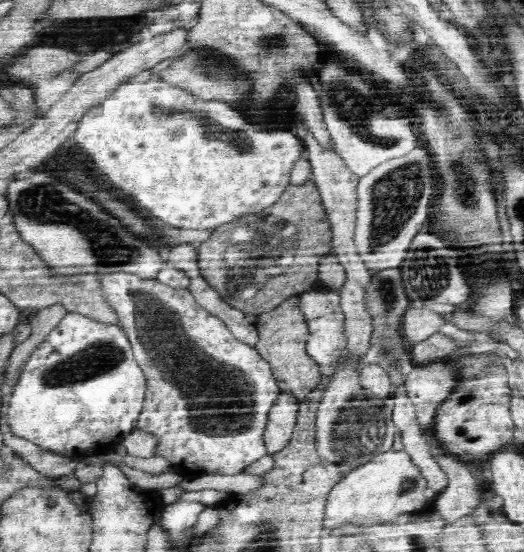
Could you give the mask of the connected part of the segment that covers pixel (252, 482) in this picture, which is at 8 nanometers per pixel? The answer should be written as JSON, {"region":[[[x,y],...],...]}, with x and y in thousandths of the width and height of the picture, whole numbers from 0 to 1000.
{"region":[[[399,859],[376,868],[351,868],[338,882],[355,891],[376,888],[418,888],[427,893],[466,895],[494,886],[504,866],[490,859]]]}

